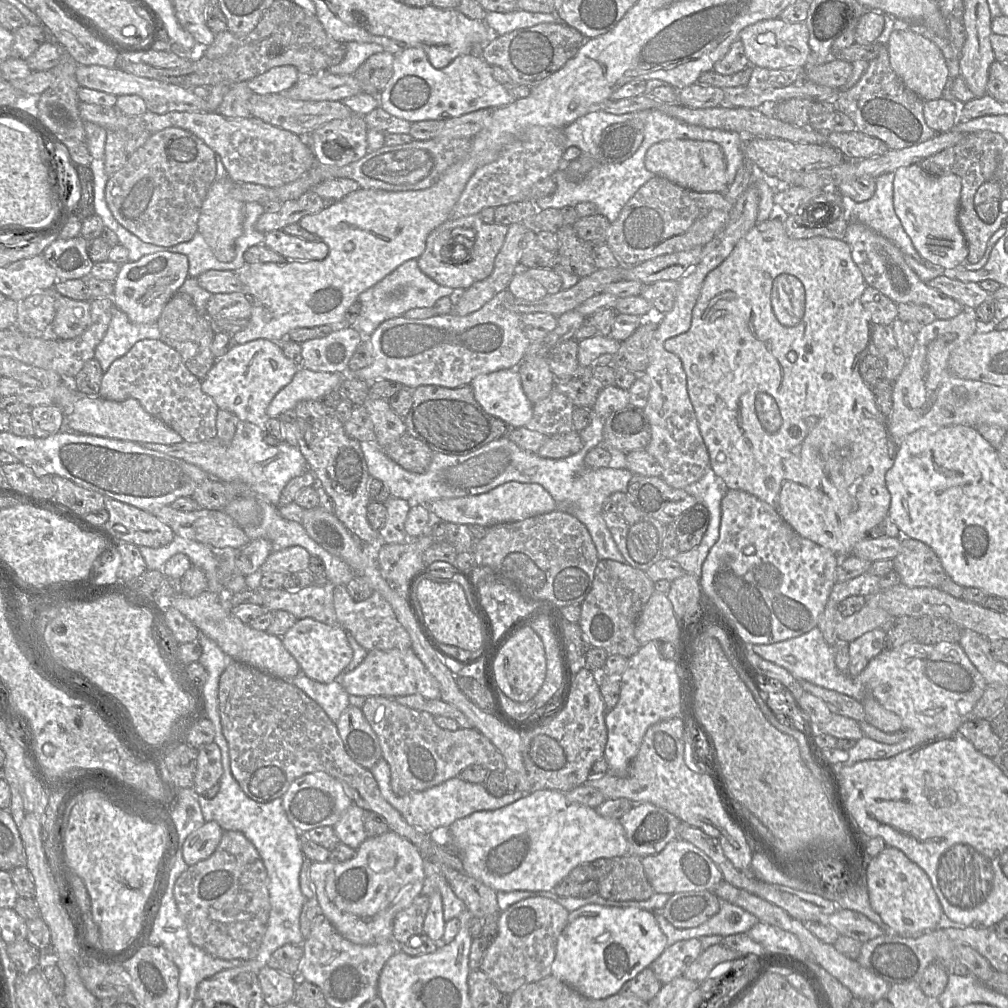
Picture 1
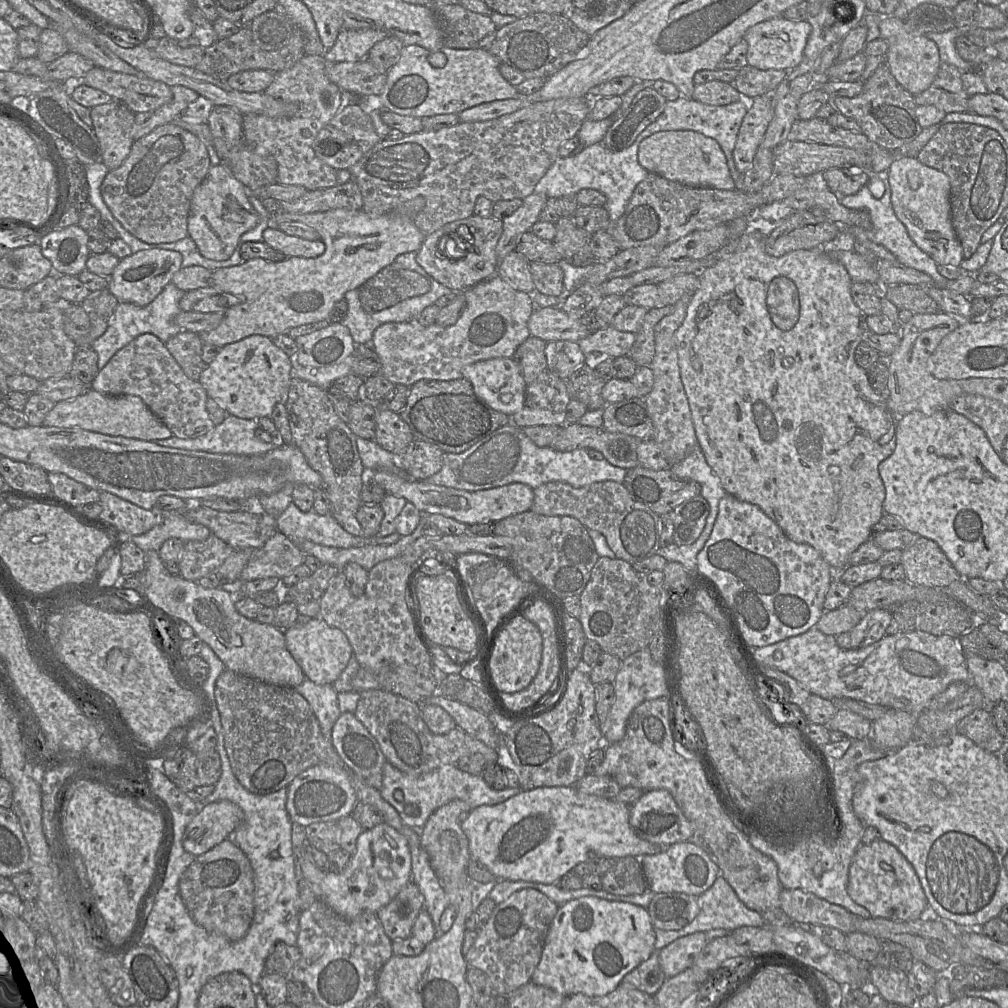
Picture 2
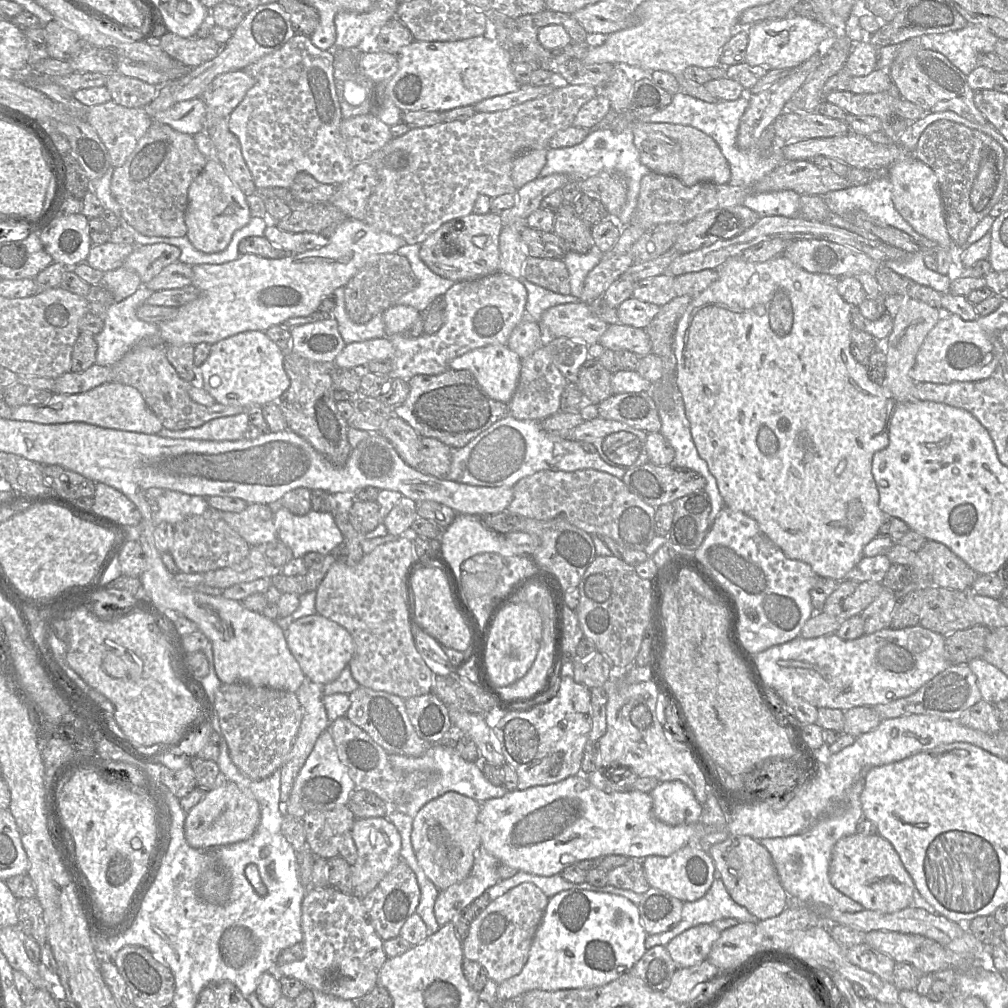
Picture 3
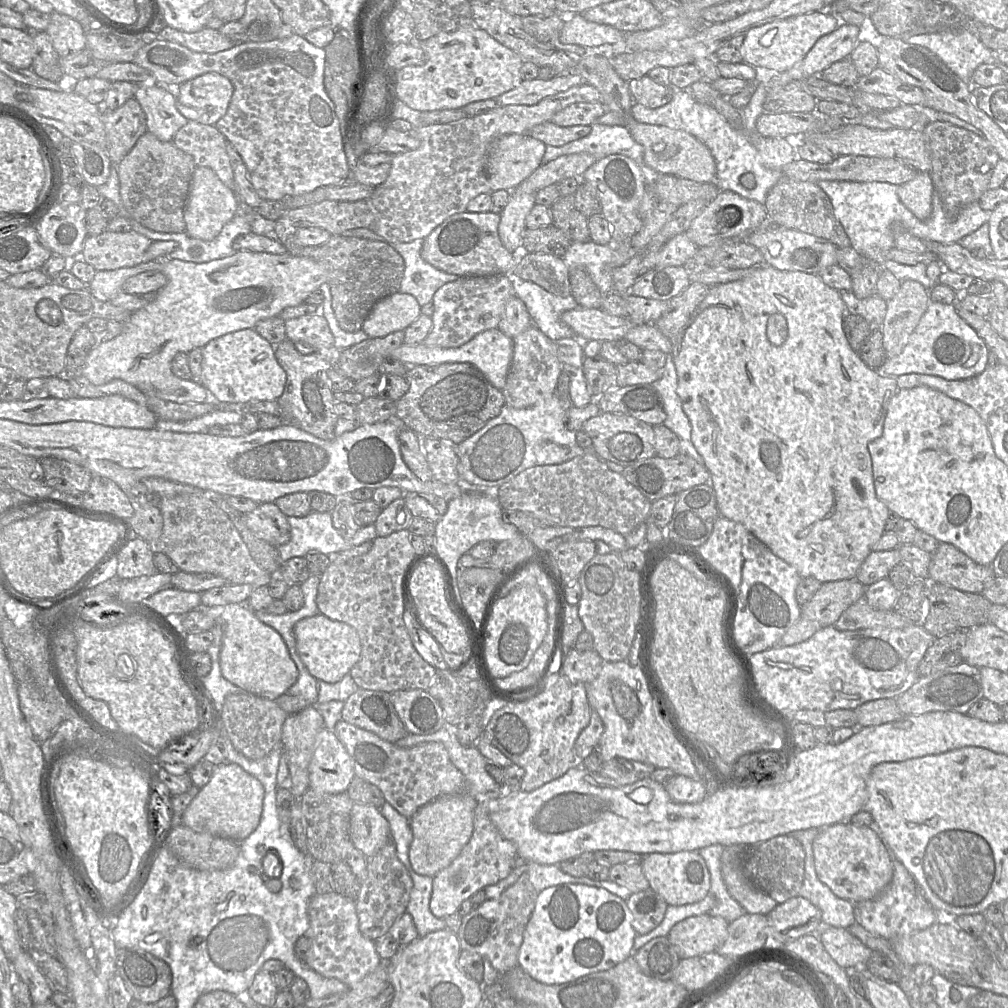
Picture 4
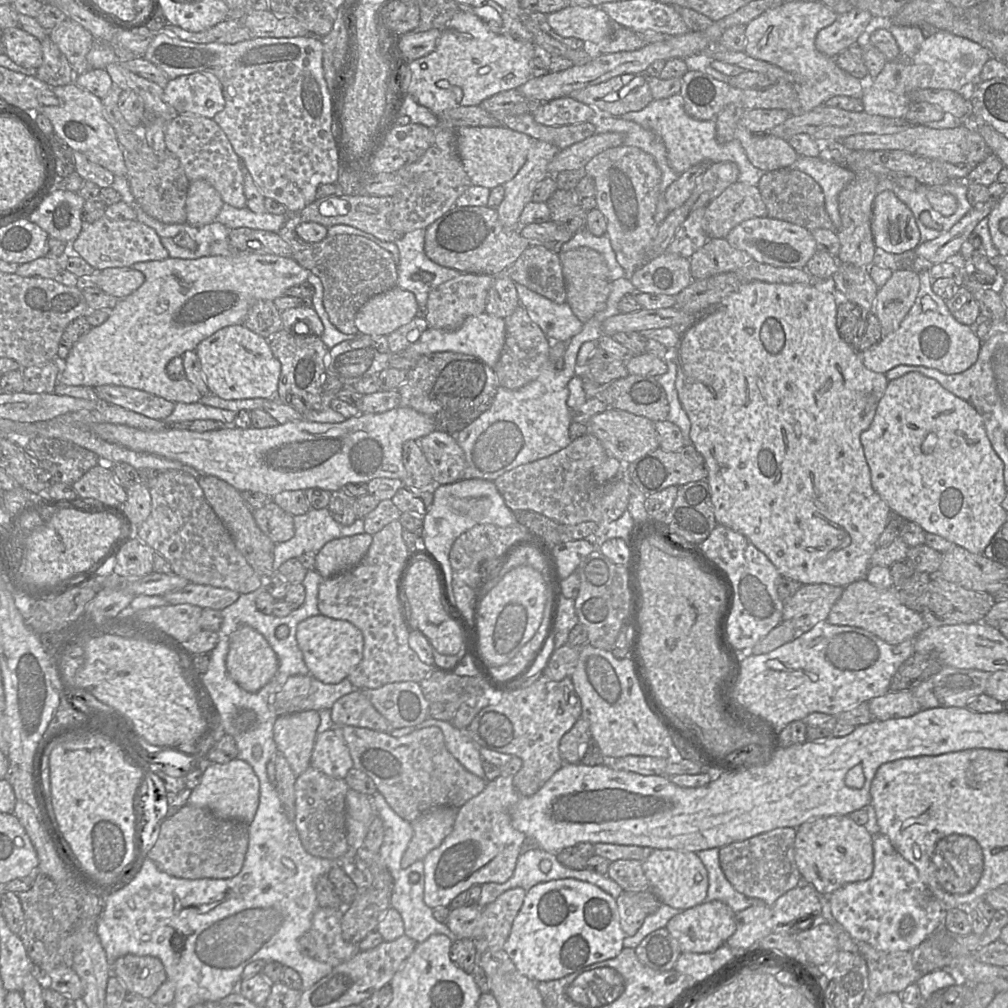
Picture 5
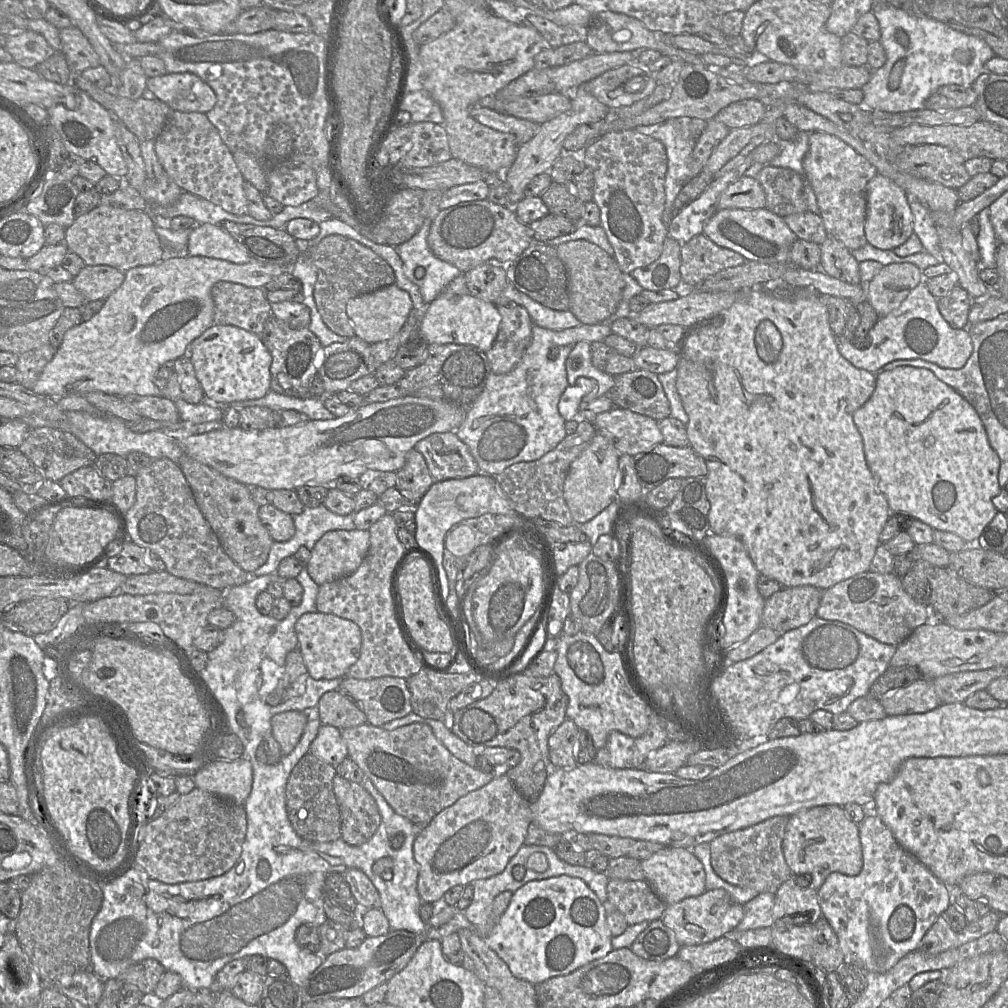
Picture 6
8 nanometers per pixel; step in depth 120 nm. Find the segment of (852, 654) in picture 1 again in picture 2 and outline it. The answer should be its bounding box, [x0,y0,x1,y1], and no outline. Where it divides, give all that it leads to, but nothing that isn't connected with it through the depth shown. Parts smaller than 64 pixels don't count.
[850,609,892,649]

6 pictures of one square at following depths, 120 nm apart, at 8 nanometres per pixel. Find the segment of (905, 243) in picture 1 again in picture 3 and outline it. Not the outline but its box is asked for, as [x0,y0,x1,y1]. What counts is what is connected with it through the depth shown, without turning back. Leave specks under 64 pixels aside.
[823,176,951,293]

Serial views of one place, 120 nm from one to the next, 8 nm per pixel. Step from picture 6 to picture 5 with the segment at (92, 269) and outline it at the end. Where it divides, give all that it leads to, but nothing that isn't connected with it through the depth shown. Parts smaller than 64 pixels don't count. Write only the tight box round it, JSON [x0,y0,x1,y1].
[85,268,144,299]

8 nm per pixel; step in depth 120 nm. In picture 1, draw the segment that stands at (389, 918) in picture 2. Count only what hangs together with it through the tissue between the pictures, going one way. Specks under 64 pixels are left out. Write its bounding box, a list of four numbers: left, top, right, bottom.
[393,894,429,945]

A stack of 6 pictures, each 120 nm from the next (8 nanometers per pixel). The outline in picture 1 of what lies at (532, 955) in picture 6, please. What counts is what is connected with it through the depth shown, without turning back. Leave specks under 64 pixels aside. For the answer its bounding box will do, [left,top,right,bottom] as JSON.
[551,904,667,1000]

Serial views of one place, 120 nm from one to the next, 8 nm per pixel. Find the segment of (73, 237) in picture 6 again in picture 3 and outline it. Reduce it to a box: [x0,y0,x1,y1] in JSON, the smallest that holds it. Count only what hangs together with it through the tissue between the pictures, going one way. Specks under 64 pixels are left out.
[85,241,136,273]

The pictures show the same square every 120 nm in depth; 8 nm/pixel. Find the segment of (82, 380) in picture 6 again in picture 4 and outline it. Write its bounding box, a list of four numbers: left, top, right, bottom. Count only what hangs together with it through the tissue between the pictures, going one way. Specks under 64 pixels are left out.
[80,251,327,404]

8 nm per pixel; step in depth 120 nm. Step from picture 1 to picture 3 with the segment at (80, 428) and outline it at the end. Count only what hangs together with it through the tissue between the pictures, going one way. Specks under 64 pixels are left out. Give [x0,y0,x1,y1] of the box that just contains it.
[10,382,163,434]

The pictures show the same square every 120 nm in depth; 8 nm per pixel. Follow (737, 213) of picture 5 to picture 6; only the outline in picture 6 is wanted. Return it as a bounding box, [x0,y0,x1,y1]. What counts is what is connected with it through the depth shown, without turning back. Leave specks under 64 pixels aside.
[718,176,766,209]

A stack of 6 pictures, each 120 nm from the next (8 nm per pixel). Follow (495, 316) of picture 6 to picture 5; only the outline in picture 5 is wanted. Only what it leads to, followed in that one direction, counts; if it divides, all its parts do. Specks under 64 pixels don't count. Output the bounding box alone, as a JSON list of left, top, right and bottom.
[408,312,505,368]

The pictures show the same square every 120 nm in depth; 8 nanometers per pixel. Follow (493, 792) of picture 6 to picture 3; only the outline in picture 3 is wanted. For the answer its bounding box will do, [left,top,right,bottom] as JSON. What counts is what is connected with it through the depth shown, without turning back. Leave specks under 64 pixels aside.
[434,847,500,927]

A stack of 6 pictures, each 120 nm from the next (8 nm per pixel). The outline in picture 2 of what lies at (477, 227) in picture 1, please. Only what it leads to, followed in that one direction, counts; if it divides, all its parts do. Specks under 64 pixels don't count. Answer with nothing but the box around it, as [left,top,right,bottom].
[416,215,502,292]

